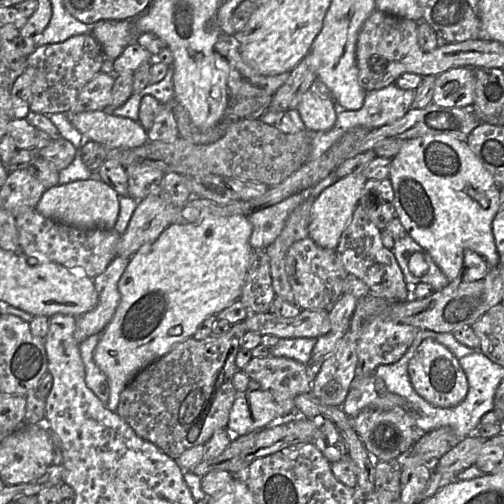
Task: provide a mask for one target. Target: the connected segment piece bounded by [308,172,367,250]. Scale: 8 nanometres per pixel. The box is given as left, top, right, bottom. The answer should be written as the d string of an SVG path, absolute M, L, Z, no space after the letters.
M362 172L350 174L325 188L317 197L311 209L308 237L323 248L335 250L344 229L350 222L361 198L367 179Z

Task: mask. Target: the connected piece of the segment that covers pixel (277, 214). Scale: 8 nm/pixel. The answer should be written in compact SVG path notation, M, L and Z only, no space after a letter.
M301 191L249 214L248 219L253 226L250 237L252 248L266 249L281 233L291 212L309 197L308 192Z

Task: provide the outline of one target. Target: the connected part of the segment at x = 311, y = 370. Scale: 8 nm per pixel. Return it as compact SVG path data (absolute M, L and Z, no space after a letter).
M269 355L262 358L252 357L242 371L250 379L257 381L261 390L268 391L272 395L283 418L288 414L296 413L294 404L296 396L310 393L317 367L290 358Z

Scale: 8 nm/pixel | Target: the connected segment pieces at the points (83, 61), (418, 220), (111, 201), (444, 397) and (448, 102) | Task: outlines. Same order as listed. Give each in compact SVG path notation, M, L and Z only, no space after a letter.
M91 34L76 35L61 43L36 47L27 58L27 67L36 70L30 111L44 115L70 113L81 90L101 71L104 58L100 44Z
M448 135L423 136L419 138L404 141L399 152L392 158L390 172L388 177L392 183L394 191L394 206L396 217L400 220L407 234L413 238L425 251L432 257L436 265L441 269L449 281L454 281L461 278L461 281L474 282L485 277L483 269L474 269L472 265L468 268L465 265L464 257L467 252L474 252L479 255L486 263L486 273L488 268L495 268L499 265L499 253L495 244L495 239L492 233L492 222L500 207L500 186L494 180L490 172L484 167L482 162L469 148L466 141L459 141Z
M94 176L46 189L36 210L43 216L80 228L114 228L119 215L120 196L110 186Z
M425 339L409 362L408 373L416 392L433 406L450 408L461 403L468 393L468 381L456 356L444 345Z
M473 67L448 70L436 77L433 103L445 108L473 107L474 89Z

